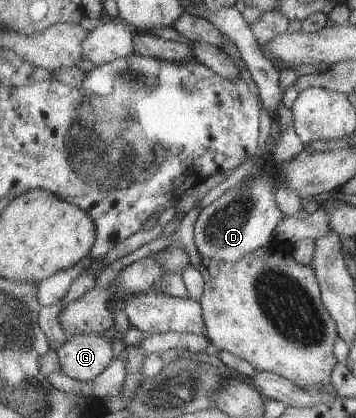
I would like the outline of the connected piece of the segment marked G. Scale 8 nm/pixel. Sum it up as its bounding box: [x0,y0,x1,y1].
[58,333,112,381]

